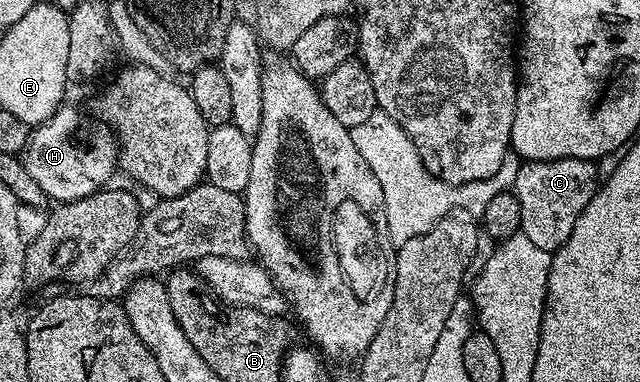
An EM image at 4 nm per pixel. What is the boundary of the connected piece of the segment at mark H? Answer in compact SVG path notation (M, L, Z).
M62 105L49 120L31 130L24 152L25 174L47 200L71 203L103 190L109 184L106 182L120 167L119 150L118 136L105 123L93 114L86 112L85 115L78 107Z

